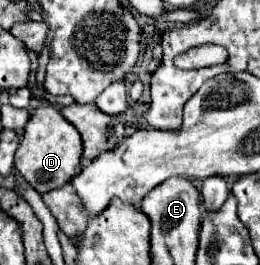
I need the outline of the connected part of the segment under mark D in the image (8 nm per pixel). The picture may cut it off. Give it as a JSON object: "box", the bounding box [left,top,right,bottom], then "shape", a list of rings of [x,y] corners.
{"box":[16,105,82,193],"shape":[[[42,105],[34,109],[22,141],[20,149],[16,151],[16,169],[18,173],[40,193],[48,193],[52,189],[58,189],[66,185],[76,173],[80,173],[80,159],[82,159],[82,141],[78,129],[68,123],[62,113],[54,107]]]}

